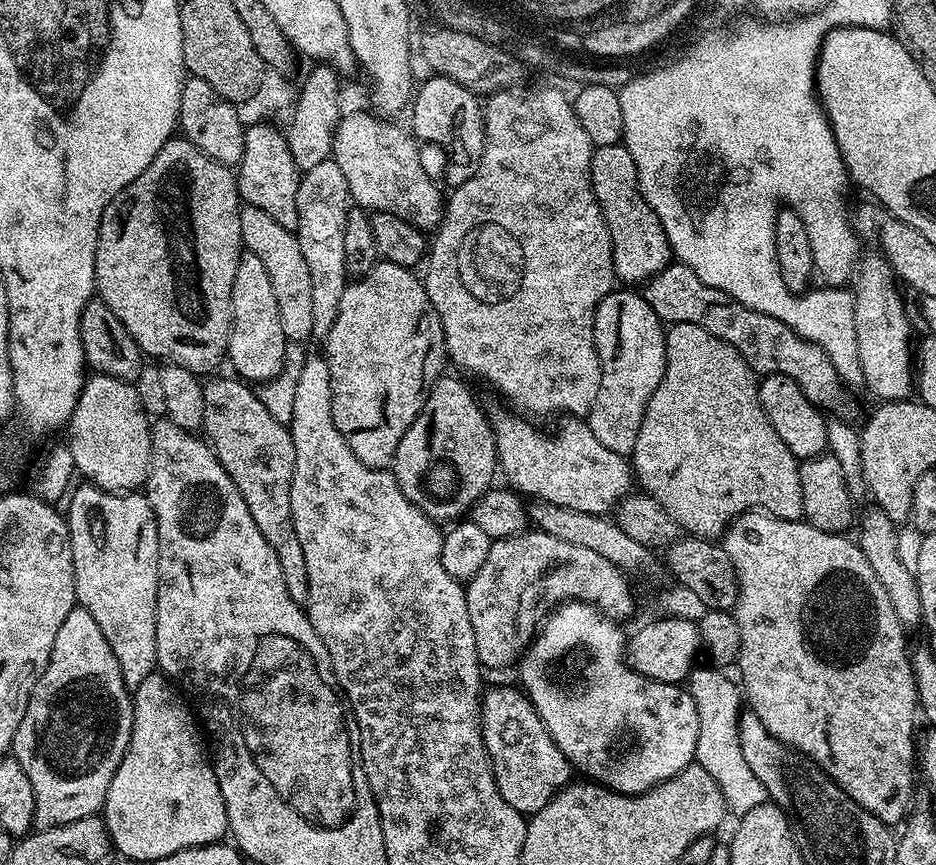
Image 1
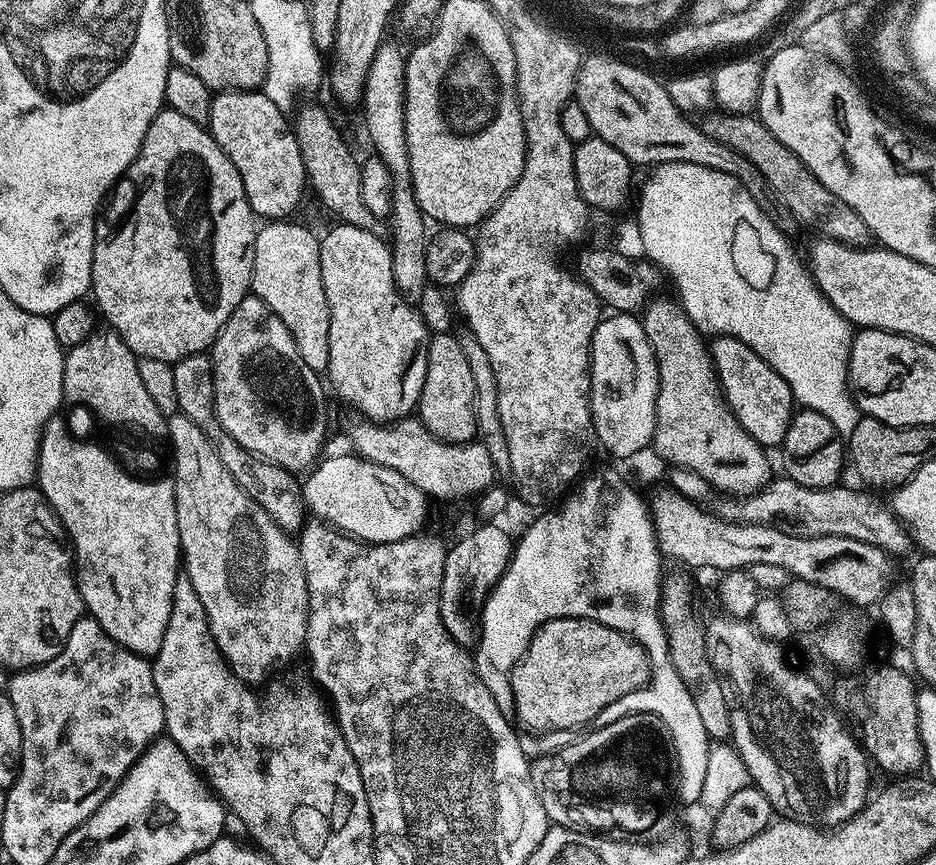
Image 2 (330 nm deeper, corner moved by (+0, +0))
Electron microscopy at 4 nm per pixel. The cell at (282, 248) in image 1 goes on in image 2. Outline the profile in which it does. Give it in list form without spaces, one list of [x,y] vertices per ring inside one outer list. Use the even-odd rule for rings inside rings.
[[[287,219],[268,222],[257,231],[250,292],[262,302],[266,302],[266,306],[270,306],[270,310],[274,310],[278,318],[282,318],[282,326],[290,330],[298,346],[298,354],[302,354],[302,362],[306,362],[310,370],[324,374],[327,373],[330,362],[330,306],[326,302],[326,286],[322,286],[321,237],[315,236],[310,229],[303,228],[300,224],[288,223],[290,222]]]

